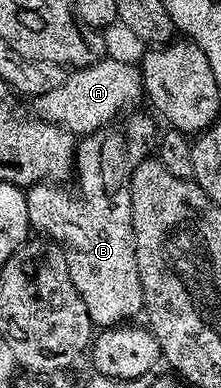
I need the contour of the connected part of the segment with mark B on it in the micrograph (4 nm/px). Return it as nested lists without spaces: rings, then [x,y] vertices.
[[[137,111],[91,135],[81,136],[74,152],[76,179],[78,175],[75,191],[54,181],[36,183],[26,191],[31,228],[64,245],[72,285],[98,329],[125,324],[144,311],[144,293],[134,252],[130,178],[143,159],[151,158],[156,131],[154,135],[153,121]]]

